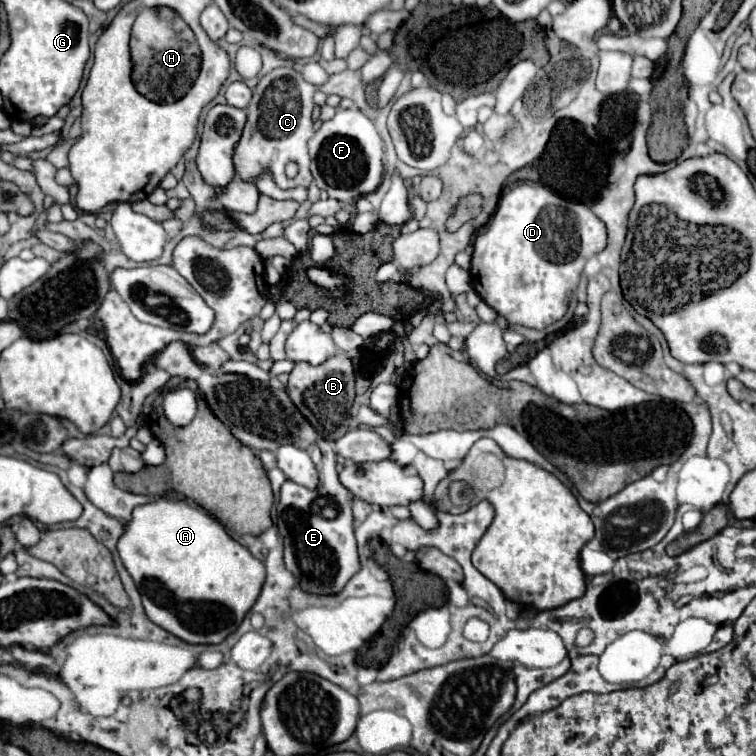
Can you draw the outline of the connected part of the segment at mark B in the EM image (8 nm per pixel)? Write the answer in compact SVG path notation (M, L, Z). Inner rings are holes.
M333 355L321 365L311 363L297 363L295 369L289 373L287 393L293 403L299 407L311 423L315 423L317 431L325 439L339 439L347 433L349 411L355 399L355 373L351 359L347 355Z

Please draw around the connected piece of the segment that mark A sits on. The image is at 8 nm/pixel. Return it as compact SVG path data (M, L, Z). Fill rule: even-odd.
M170 495L161 496L155 503L135 507L133 519L125 525L125 533L119 539L117 549L143 597L147 617L191 645L219 645L227 635L231 635L255 605L265 579L263 563L231 539L221 523L203 509L177 501Z

